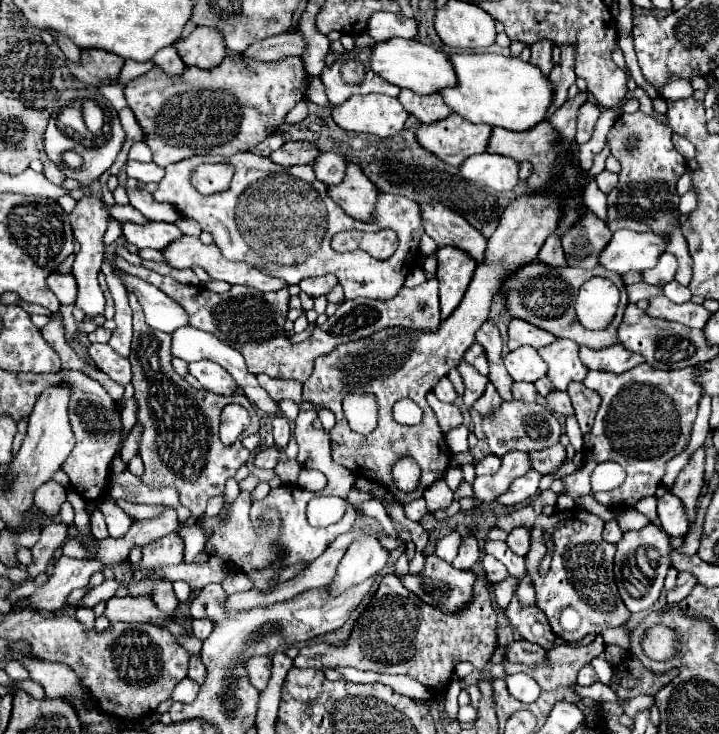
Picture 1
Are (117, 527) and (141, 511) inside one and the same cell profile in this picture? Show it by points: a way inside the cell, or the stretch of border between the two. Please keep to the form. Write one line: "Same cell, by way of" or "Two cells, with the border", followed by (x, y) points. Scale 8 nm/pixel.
Two cells, with the border (113, 499), (114, 503), (118, 507), (120, 507), (120, 509), (123, 509), (128, 515), (130, 515), (130, 517), (132, 517), (133, 520)

